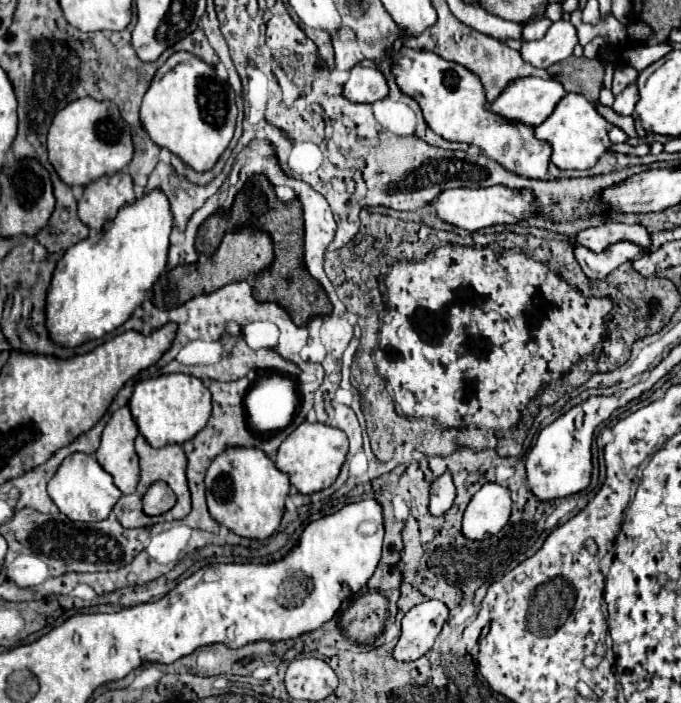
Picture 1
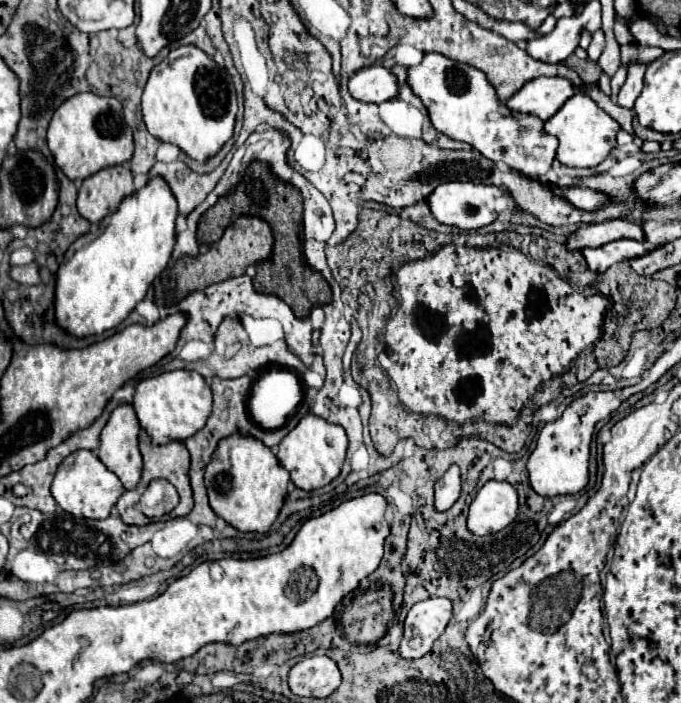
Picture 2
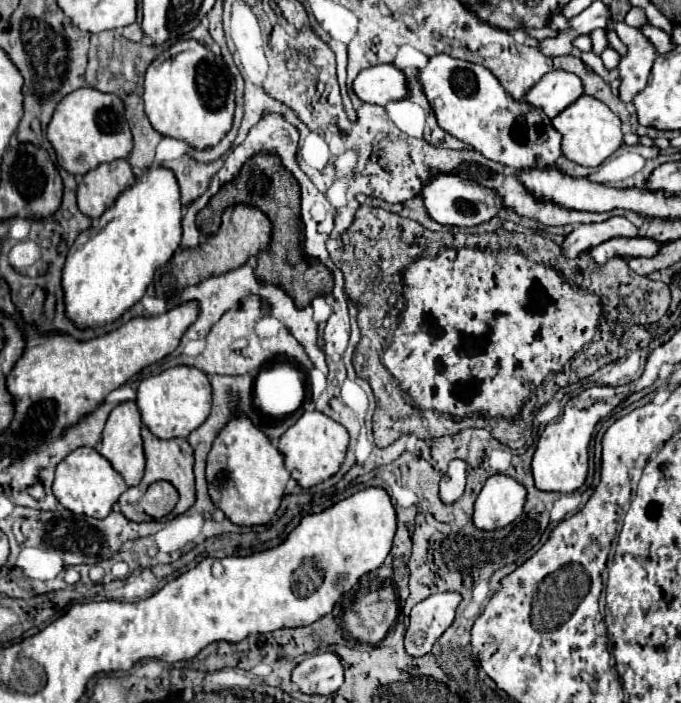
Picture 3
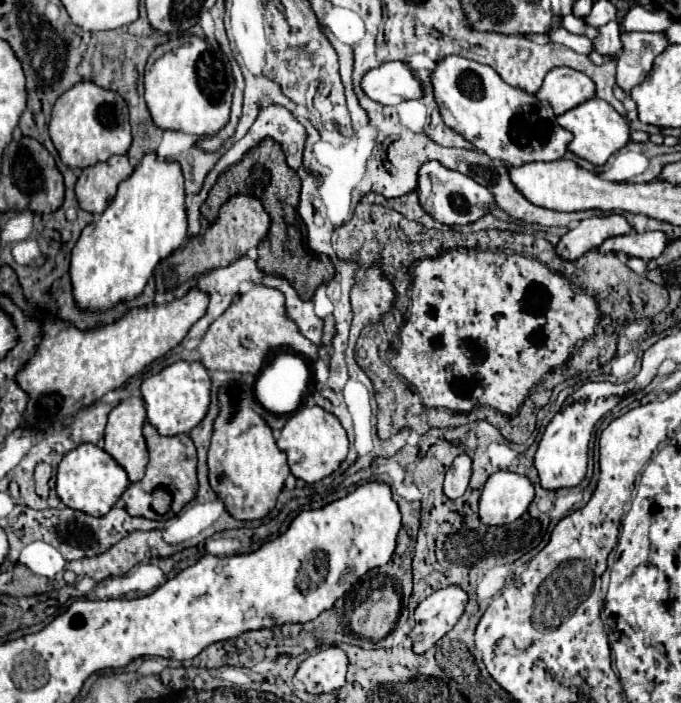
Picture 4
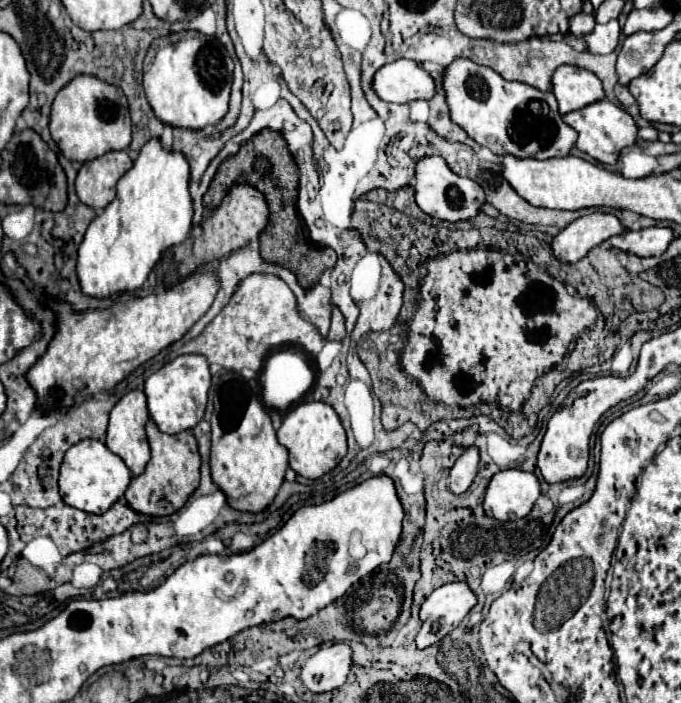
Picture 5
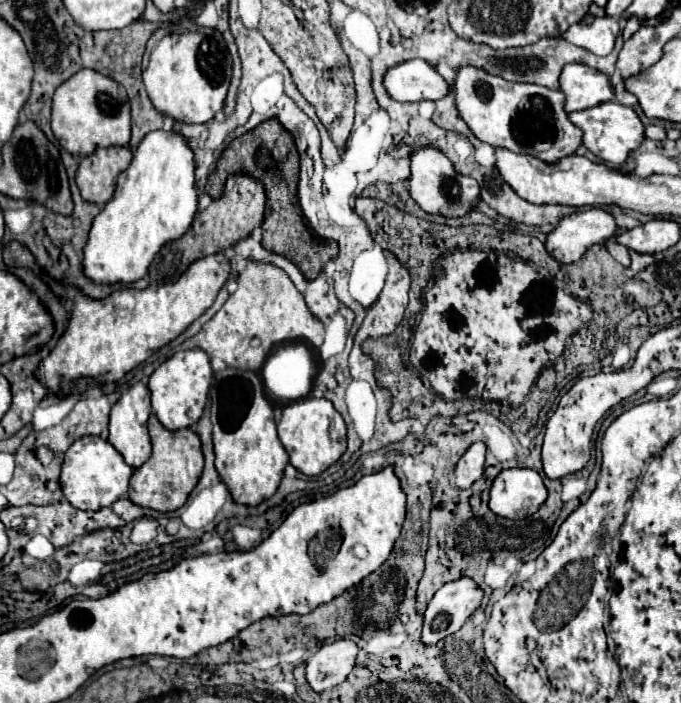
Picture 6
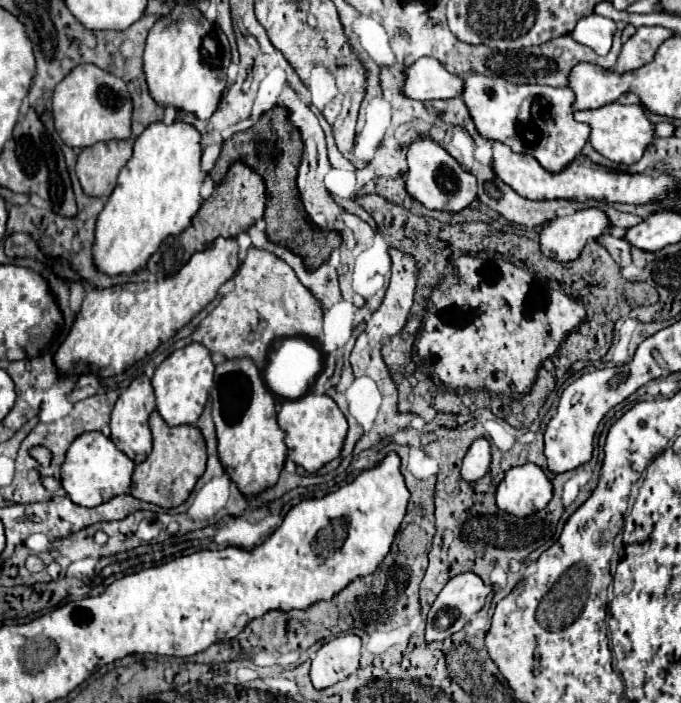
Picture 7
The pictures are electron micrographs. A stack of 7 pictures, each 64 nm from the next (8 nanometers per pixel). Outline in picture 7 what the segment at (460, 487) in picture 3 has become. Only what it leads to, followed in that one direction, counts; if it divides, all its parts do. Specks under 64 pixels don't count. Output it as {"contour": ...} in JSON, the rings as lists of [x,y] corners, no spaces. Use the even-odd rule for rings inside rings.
{"contour":[[[478,438],[462,460],[460,476],[464,482],[476,482],[488,472],[488,466],[490,466],[490,442]]]}

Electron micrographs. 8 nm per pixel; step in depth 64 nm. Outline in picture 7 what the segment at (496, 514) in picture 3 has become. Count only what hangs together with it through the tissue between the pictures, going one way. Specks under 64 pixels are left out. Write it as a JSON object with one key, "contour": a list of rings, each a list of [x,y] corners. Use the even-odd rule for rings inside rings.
{"contour":[[[536,464],[510,468],[496,488],[496,506],[518,518],[542,510],[550,498],[552,484]]]}

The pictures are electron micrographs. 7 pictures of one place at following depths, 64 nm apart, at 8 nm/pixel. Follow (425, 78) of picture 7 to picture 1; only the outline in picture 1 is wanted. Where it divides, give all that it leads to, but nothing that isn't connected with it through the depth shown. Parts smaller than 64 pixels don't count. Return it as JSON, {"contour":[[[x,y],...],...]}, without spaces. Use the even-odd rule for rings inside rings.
{"contour":[[[354,66],[350,70],[350,78],[342,86],[342,96],[350,102],[372,104],[388,96],[388,84],[378,68]]]}

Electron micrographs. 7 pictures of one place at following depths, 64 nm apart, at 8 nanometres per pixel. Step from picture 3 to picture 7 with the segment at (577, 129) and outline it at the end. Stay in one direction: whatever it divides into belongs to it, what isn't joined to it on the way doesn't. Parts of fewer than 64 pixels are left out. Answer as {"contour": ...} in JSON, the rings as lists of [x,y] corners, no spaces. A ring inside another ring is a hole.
{"contour":[[[618,102],[604,104],[596,110],[582,110],[574,112],[576,122],[584,122],[590,126],[590,144],[592,148],[602,154],[604,158],[616,162],[616,164],[634,164],[642,158],[646,146],[654,142],[654,124],[646,118],[642,106],[624,106]]]}

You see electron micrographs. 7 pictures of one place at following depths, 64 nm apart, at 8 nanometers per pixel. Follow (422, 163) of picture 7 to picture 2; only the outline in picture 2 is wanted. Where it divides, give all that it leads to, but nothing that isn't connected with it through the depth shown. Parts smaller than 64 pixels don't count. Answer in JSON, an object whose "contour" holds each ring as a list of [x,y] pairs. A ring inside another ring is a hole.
{"contour":[[[446,182],[440,184],[428,198],[428,204],[432,208],[432,214],[438,222],[456,226],[462,230],[478,230],[482,226],[492,224],[504,210],[516,212],[516,200],[508,194],[508,190],[498,186],[484,186],[484,184],[472,184],[472,182]]]}

